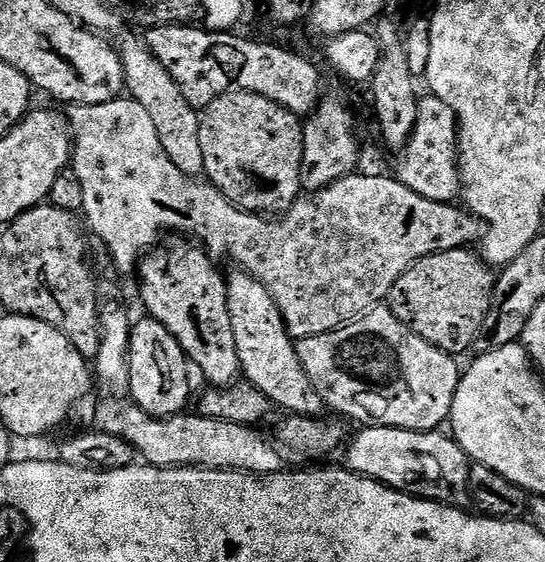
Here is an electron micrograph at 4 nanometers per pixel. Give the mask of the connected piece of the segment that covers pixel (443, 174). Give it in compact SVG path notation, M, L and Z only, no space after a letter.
M427 94L418 100L418 116L412 137L400 152L396 178L412 193L428 197L428 201L454 203L459 198L462 173L458 165L458 118L440 97Z

